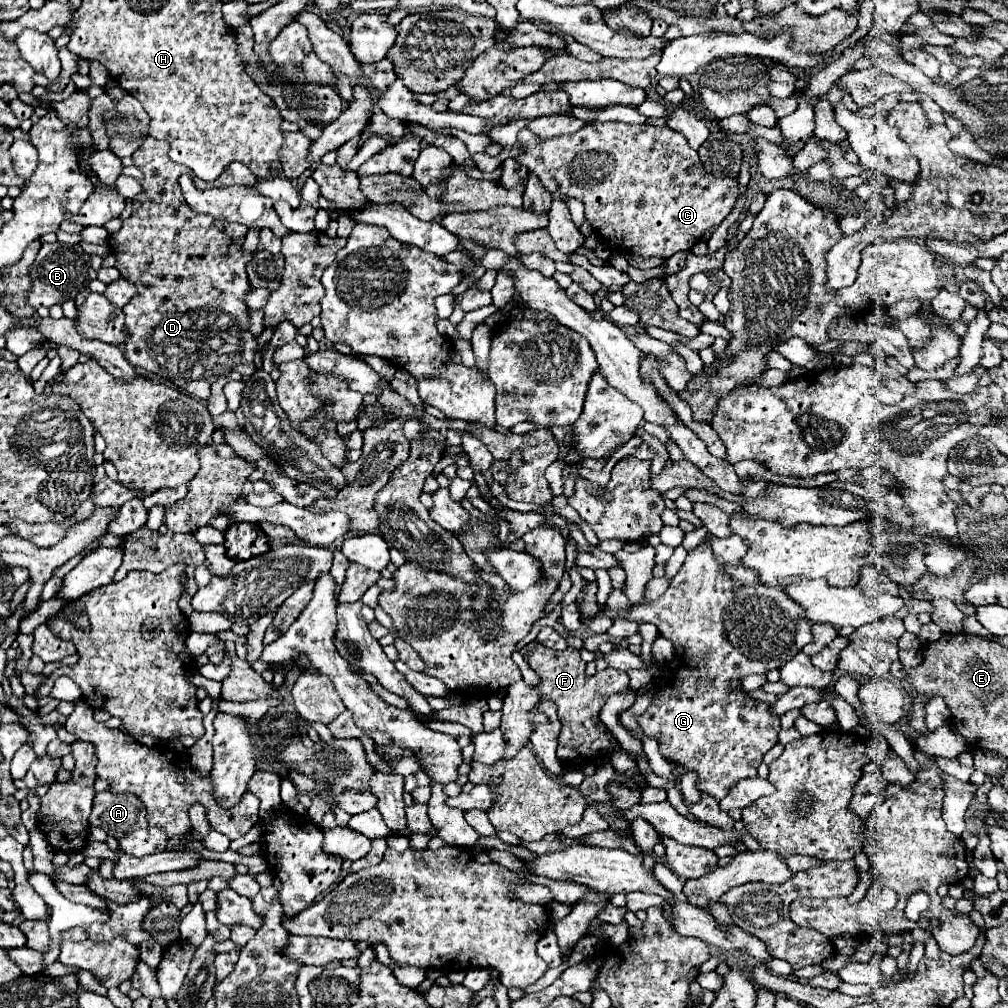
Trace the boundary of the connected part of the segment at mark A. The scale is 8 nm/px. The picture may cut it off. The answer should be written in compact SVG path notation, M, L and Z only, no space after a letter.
M111 789L95 795L89 825L101 827L109 837L115 839L149 827L145 819L145 805L141 805L141 801L131 793L111 793Z

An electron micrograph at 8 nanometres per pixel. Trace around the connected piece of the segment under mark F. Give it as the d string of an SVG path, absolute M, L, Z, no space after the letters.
M537 645L527 657L529 667L539 675L541 683L537 685L541 699L553 701L561 719L561 733L557 737L557 757L561 763L599 763L605 755L609 755L611 739L605 733L605 725L599 721L599 711L605 699L611 693L621 693L627 689L627 673L617 669L597 671L593 677L585 675L585 661L579 657L579 651L567 647L565 651L547 649Z

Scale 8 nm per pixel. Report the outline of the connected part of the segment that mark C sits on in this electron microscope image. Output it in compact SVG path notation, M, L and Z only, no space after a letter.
M595 121L573 135L561 135L547 141L535 141L535 135L529 129L521 129L519 141L525 145L519 163L527 165L531 173L537 173L549 193L579 199L585 205L585 219L593 225L601 243L611 251L635 253L645 259L669 259L679 251L689 251L709 227L719 225L729 215L737 199L737 179L719 179L705 173L697 151L687 145L681 133L669 127Z

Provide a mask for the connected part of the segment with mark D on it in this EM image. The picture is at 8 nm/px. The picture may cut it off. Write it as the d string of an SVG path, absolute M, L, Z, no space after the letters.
M147 137L133 153L133 165L143 171L141 193L137 197L141 207L129 219L125 219L123 227L117 233L111 233L107 241L111 253L117 259L115 269L121 273L121 277L137 285L137 293L129 301L133 303L133 311L123 309L125 357L135 369L169 379L189 395L207 401L211 383L219 377L225 377L231 371L237 371L243 377L255 373L253 357L257 353L257 339L249 331L247 305L243 303L243 297L251 289L245 273L245 265L251 255L245 257L241 253L247 227L237 223L223 223L209 215L195 213L185 203L181 187L177 185L181 175L179 165L175 165L167 153L169 143L153 137Z

